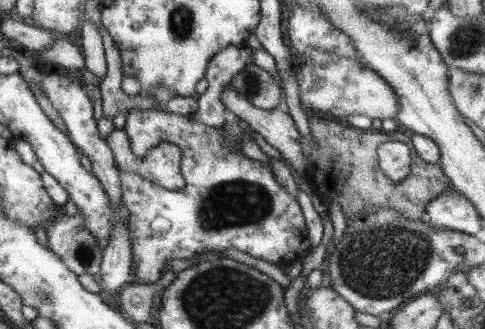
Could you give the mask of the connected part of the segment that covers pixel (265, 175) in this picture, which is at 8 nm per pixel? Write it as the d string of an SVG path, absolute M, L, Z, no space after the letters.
M156 109L129 110L125 113L125 117L124 131L128 134L132 152L137 156L142 156L162 141L178 146L182 152L180 167L185 179L182 189L169 190L136 172L119 170L122 201L129 216L127 225L131 233L134 278L138 283L158 282L166 272L166 262L170 259L190 259L202 252L218 252L230 247L281 267L301 261L308 255L312 246L308 239L306 220L304 220L298 200L280 185L268 164L248 158L240 150L232 148L230 141L226 140L226 133L222 126L217 128L204 125L194 120L192 114L183 116Z

